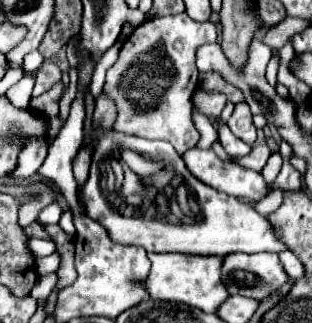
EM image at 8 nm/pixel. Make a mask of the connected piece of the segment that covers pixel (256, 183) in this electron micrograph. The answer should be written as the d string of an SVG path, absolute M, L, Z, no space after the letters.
M196 146L196 148L190 148L182 158L188 170L198 180L230 196L248 196L250 200L258 202L268 192L268 186L260 172L242 168L232 162L224 162L216 156L212 148L202 150Z

